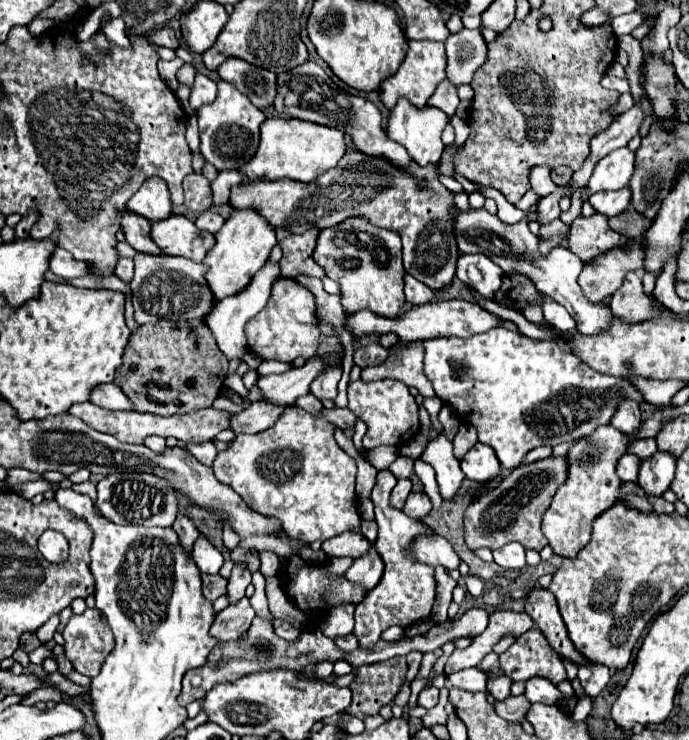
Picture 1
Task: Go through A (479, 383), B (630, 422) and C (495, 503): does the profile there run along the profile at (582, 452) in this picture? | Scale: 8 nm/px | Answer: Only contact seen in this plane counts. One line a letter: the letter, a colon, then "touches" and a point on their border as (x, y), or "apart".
A: touches (593, 432)
B: touches (620, 431)
C: touches (552, 499)

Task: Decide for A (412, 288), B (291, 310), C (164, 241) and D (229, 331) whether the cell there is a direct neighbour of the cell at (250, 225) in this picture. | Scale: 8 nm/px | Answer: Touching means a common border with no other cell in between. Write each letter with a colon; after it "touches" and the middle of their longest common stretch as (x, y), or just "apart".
A: apart
B: apart
C: touches (210, 249)
D: touches (246, 285)

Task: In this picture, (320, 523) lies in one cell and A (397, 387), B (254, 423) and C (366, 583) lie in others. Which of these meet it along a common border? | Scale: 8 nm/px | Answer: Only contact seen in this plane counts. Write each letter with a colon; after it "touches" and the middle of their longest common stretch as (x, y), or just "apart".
A: touches (351, 411)
B: touches (268, 427)
C: apart

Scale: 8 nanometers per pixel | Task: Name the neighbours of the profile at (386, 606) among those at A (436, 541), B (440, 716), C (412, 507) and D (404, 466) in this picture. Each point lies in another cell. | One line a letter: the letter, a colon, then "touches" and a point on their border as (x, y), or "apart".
A: touches (415, 560)
B: apart
C: touches (409, 516)
D: touches (393, 472)

